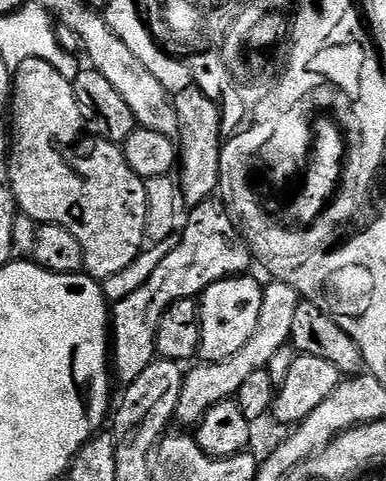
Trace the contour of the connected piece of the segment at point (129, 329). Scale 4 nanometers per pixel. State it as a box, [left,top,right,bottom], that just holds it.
[109,198,253,382]

